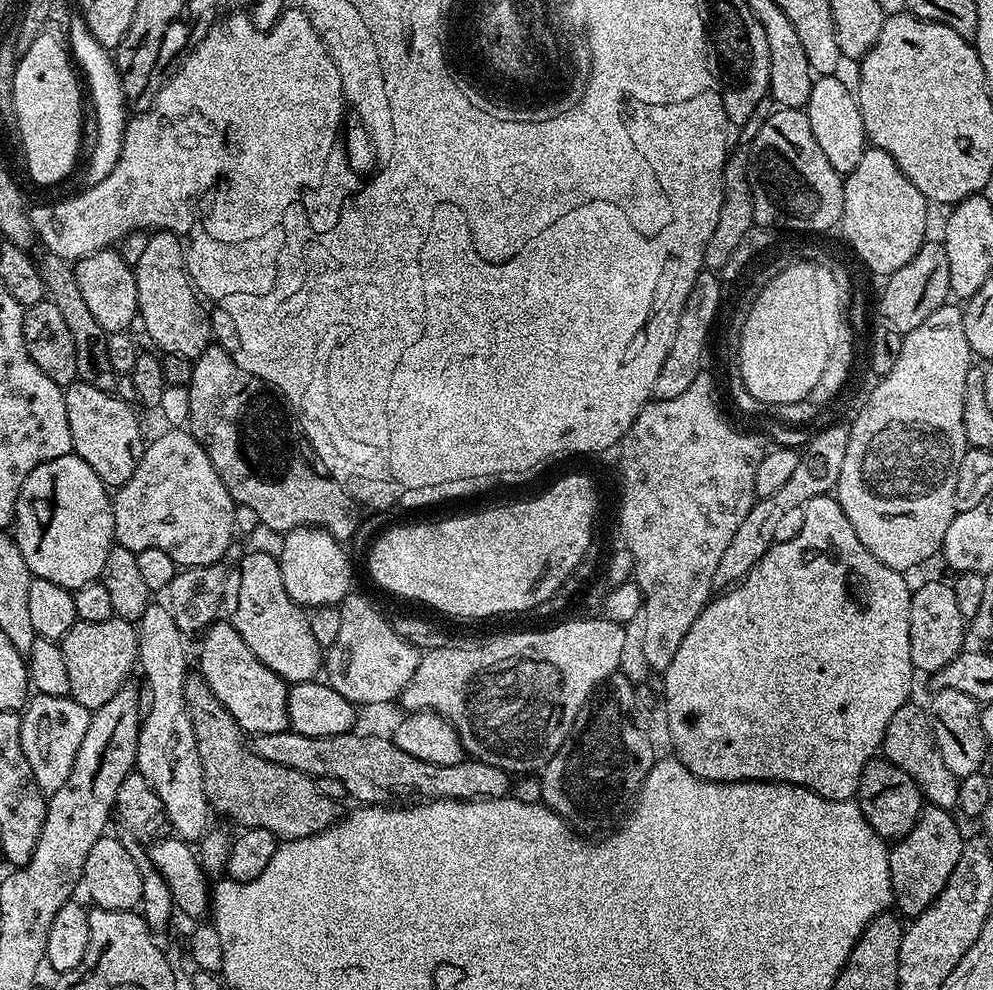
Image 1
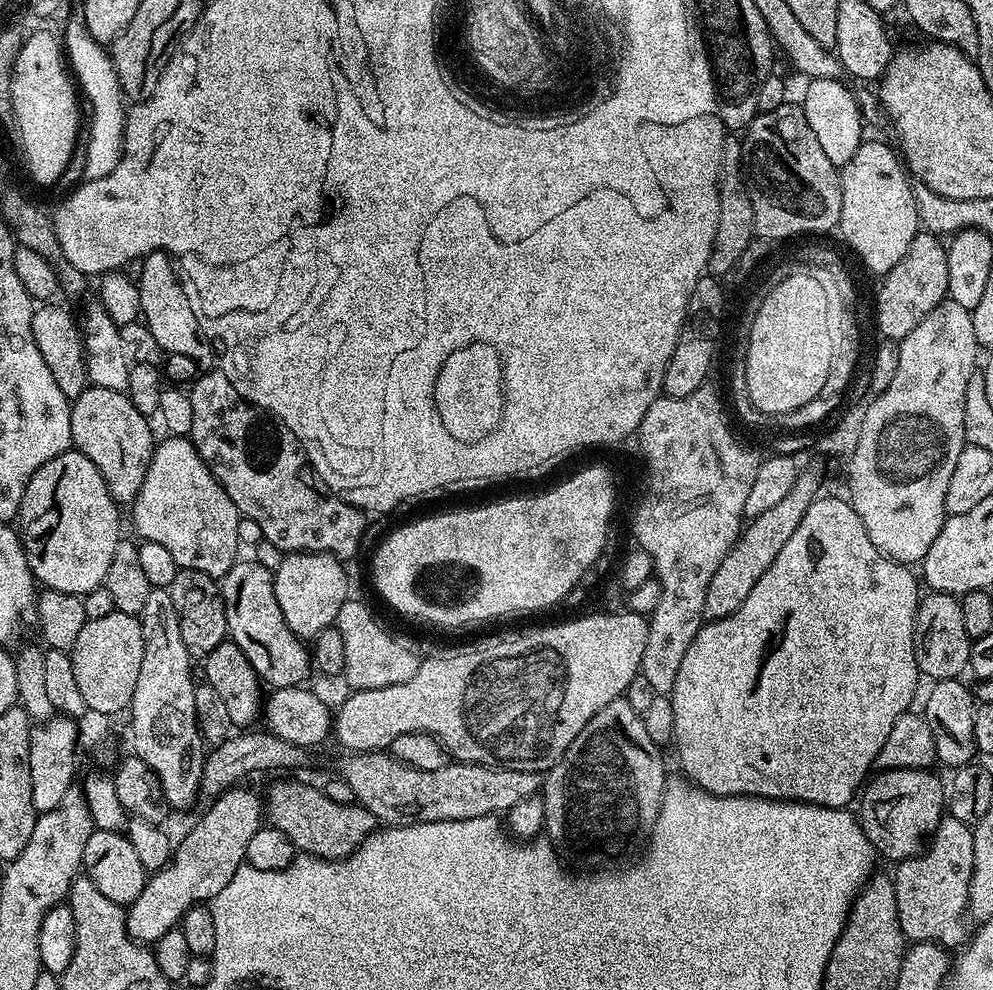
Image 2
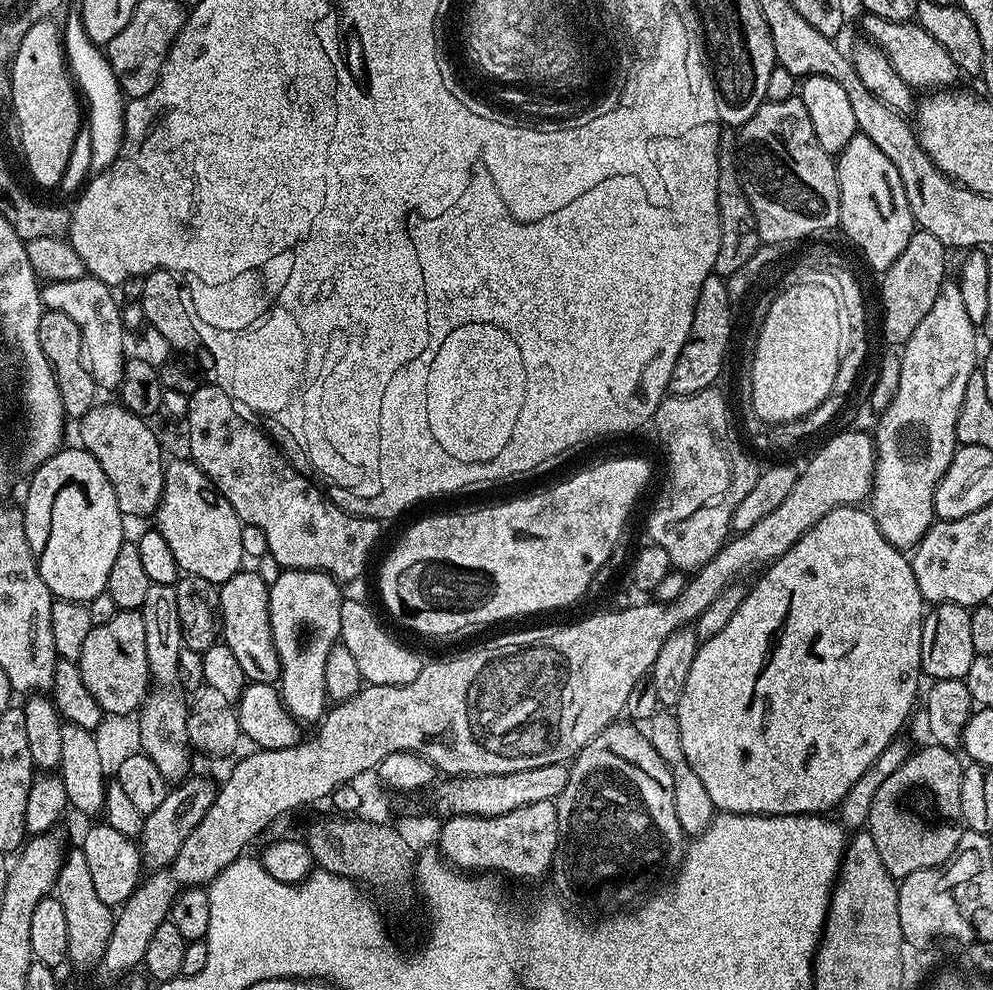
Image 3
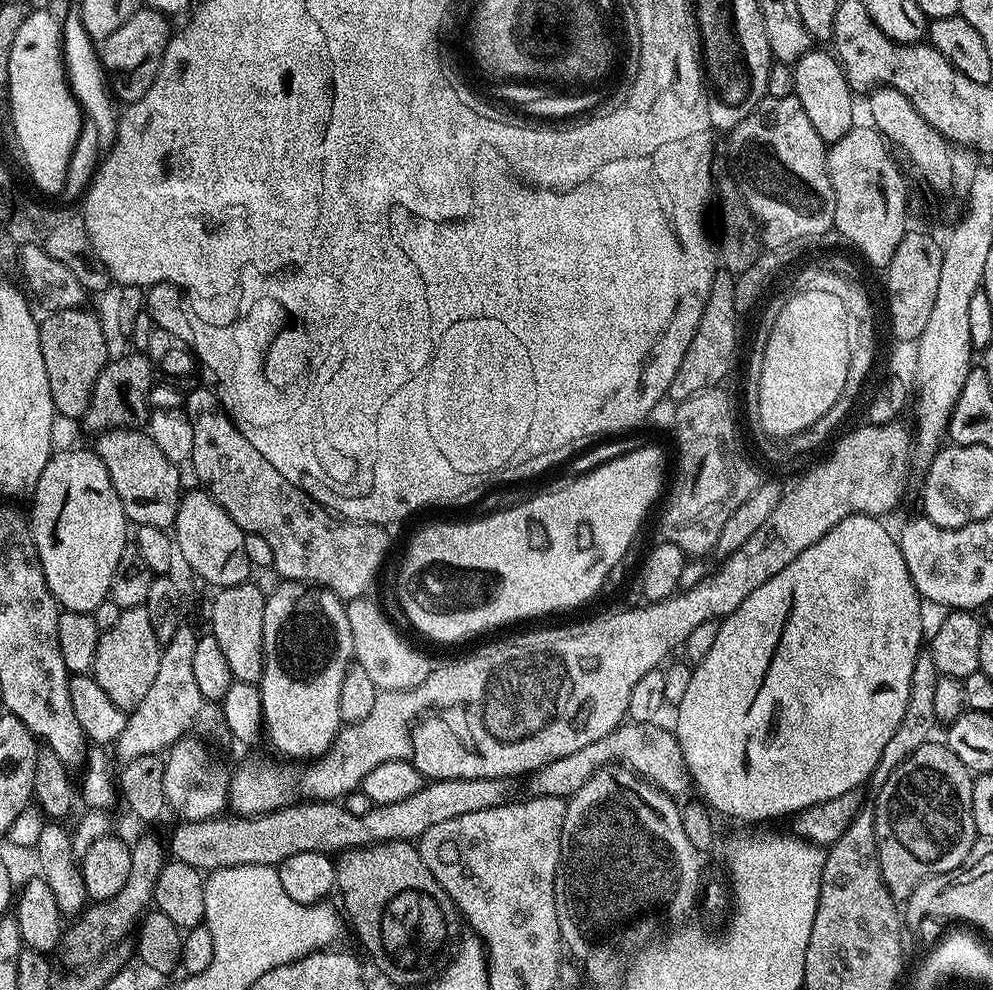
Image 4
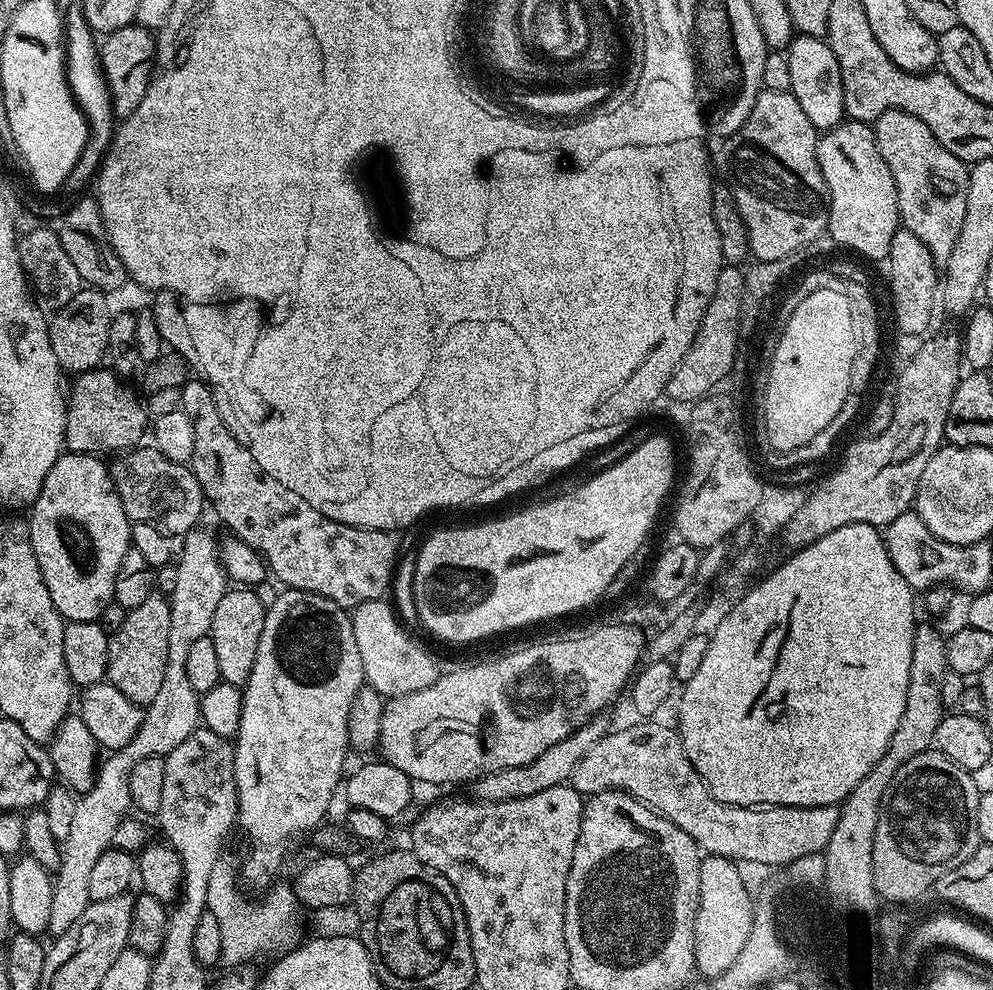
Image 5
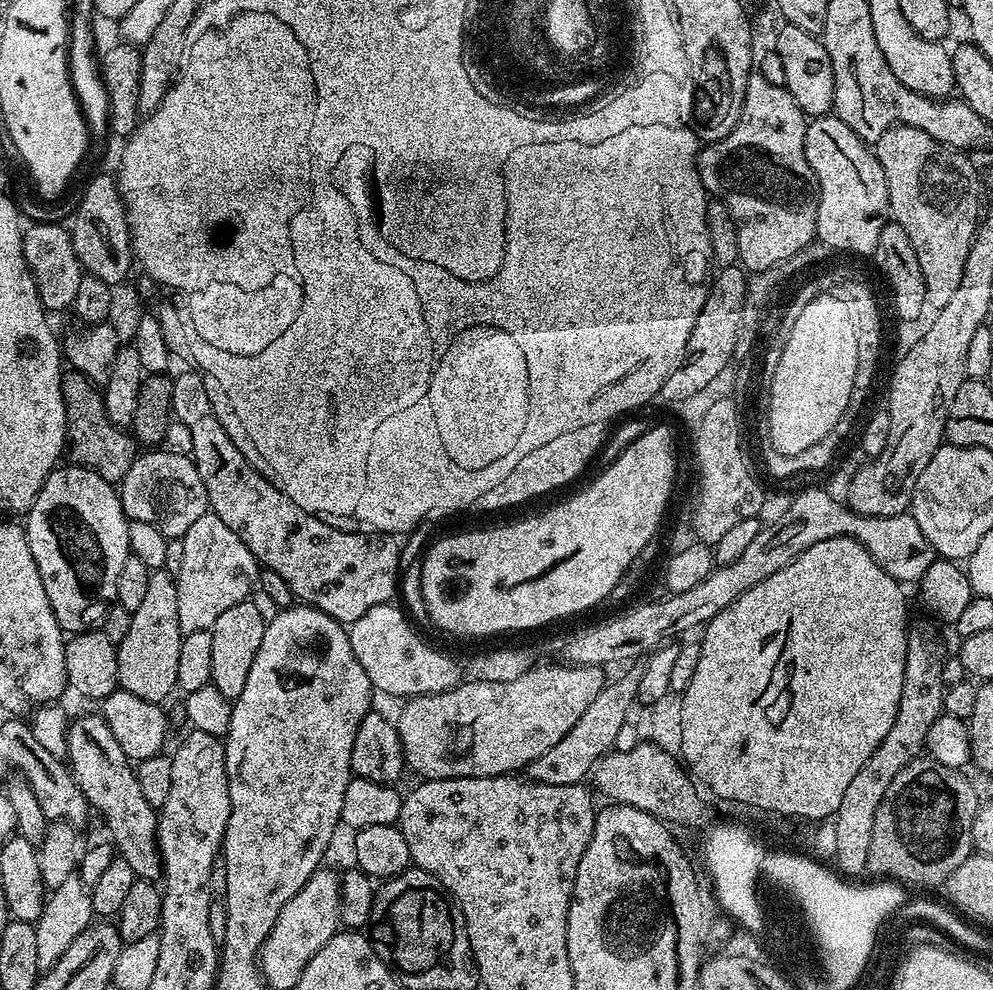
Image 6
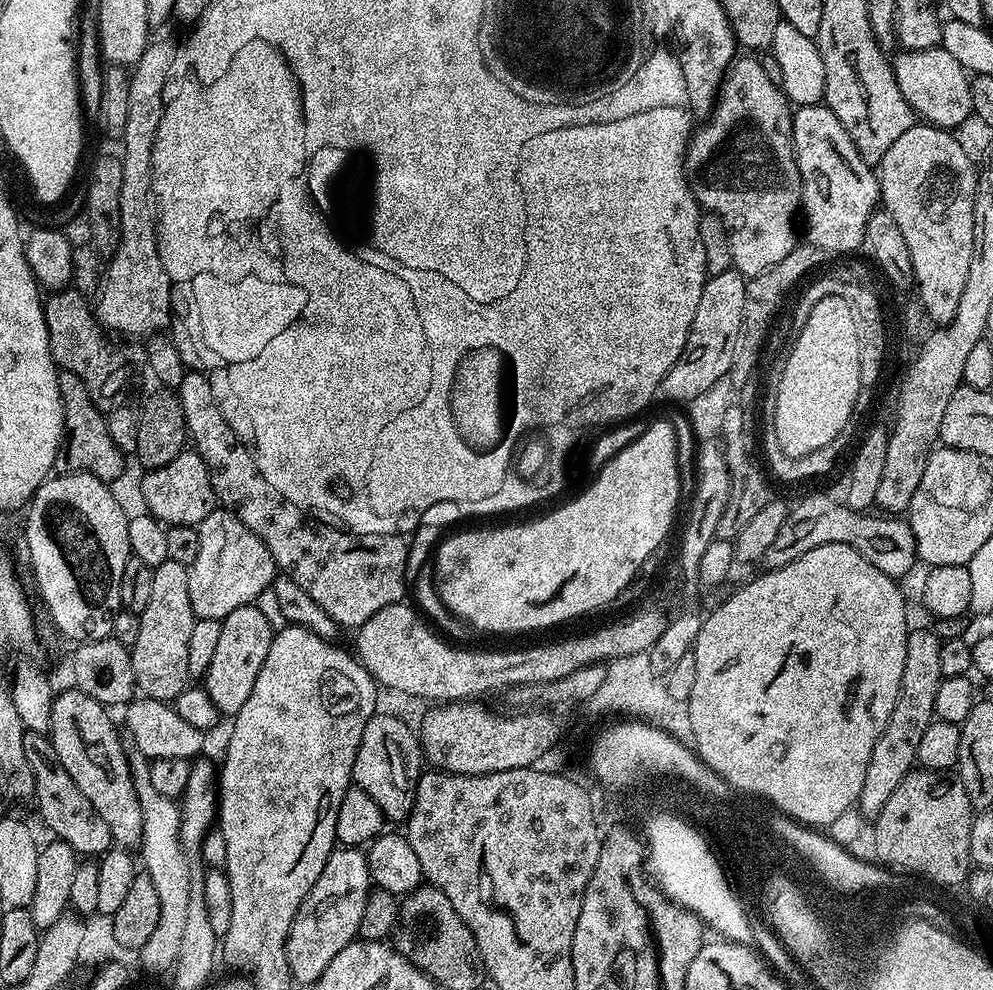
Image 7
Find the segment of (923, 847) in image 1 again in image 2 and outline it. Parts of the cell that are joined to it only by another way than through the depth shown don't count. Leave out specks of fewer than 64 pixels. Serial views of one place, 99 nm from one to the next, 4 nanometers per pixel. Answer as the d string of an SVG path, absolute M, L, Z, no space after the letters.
M945 815L927 841L924 851L914 858L899 861L895 868L894 883L898 902L898 922L904 931L905 941L931 942L948 950L956 947L959 949L970 936L969 921L966 919L969 915L968 887L974 870L974 838L970 825L953 816Z

